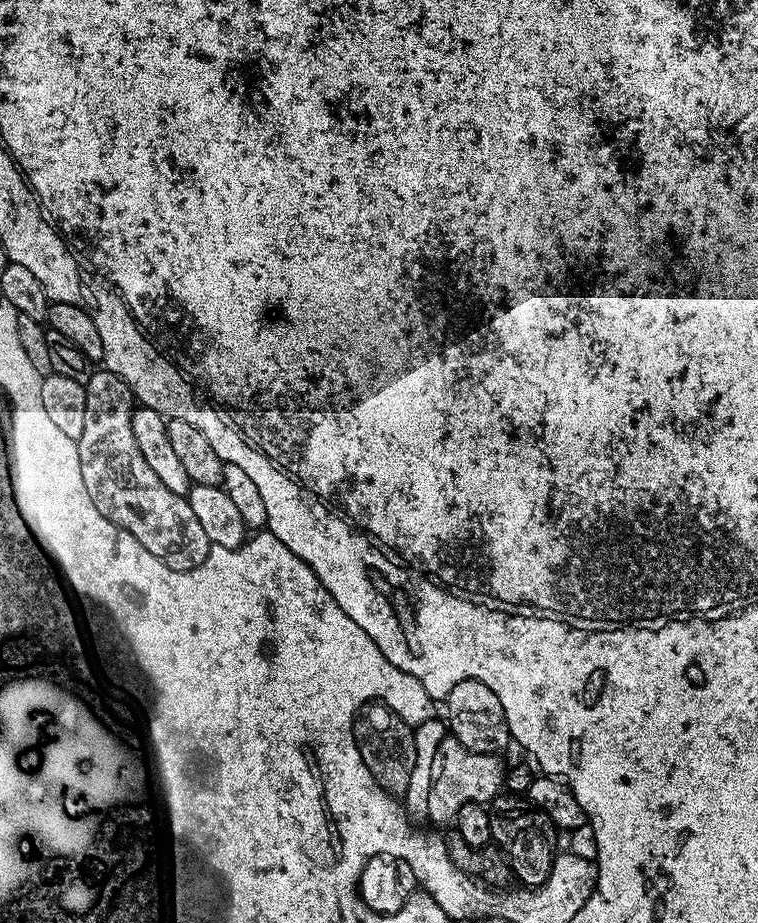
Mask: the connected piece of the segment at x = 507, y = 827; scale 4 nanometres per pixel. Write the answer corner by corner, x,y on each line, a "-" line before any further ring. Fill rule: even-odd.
497,795
488,808
492,844
508,857
513,877
525,888
538,888
550,877
552,862
557,856
558,829
553,820
531,800
520,796

